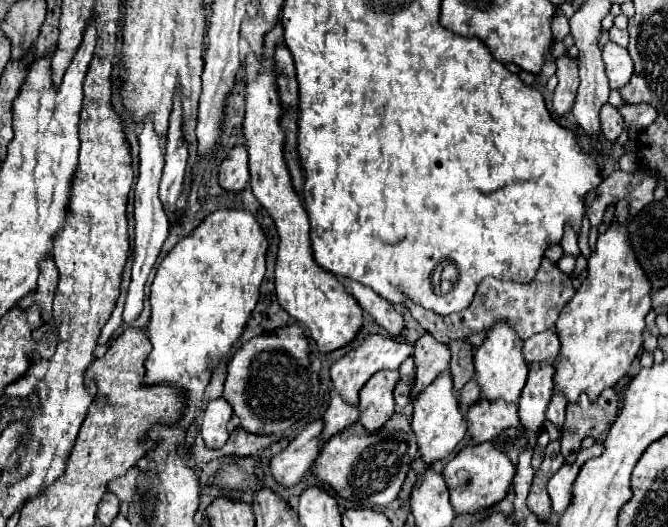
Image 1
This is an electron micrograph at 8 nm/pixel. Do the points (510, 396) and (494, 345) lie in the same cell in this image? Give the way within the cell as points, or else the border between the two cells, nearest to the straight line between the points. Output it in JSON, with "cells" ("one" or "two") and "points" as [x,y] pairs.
{"cells":"one","points":[[504,372]]}

